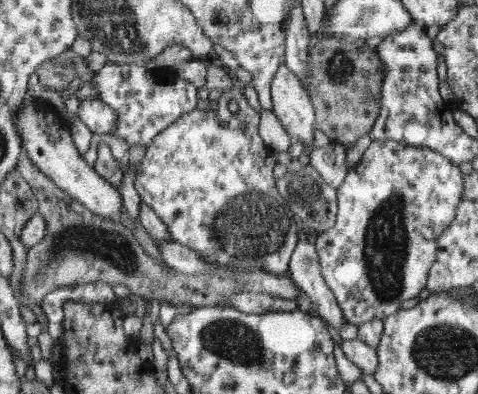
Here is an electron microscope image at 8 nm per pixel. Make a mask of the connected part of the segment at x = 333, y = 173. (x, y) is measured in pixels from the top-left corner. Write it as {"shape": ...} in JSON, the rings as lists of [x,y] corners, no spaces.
{"shape":[[[339,142],[313,150],[307,155],[307,162],[319,171],[319,175],[335,189],[339,189],[345,181],[349,167],[345,163],[348,146]]]}

